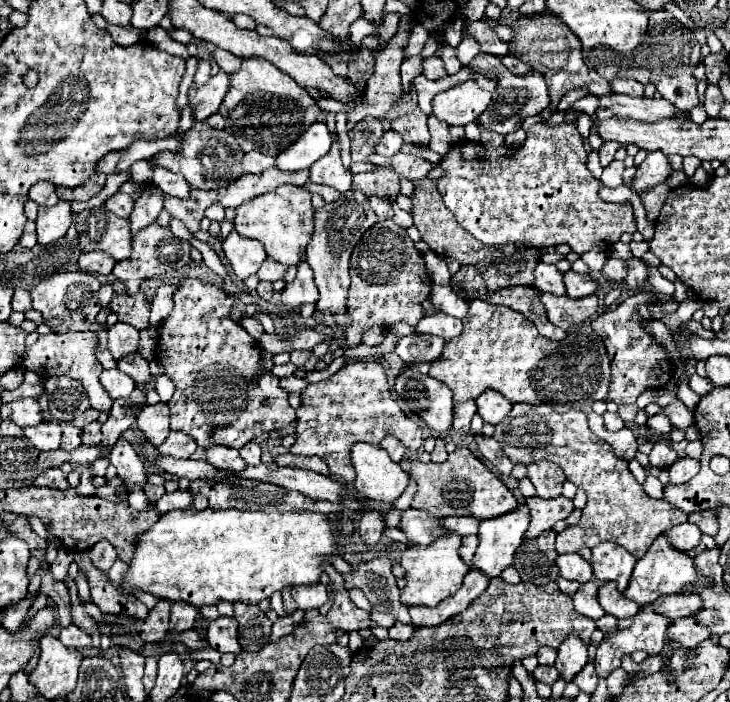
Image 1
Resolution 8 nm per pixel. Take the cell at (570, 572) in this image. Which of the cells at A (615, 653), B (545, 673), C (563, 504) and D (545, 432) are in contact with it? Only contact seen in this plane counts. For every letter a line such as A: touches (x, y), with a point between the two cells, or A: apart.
A: apart
B: apart
C: apart
D: touches (568, 553)

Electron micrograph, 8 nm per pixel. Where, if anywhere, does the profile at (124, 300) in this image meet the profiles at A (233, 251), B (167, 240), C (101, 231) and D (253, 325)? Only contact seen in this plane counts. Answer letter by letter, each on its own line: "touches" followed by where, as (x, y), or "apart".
A: apart
B: touches (133, 294)
C: apart
D: apart

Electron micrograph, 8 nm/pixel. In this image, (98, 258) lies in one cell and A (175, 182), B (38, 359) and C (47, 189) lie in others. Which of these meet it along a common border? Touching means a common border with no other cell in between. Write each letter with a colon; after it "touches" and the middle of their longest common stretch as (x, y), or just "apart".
A: apart
B: apart
C: apart

